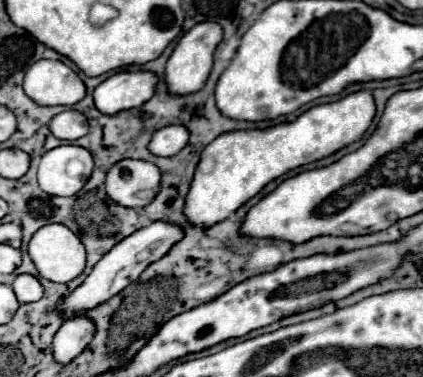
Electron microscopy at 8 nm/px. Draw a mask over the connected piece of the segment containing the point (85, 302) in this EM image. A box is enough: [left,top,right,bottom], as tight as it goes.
[58,222,182,320]

